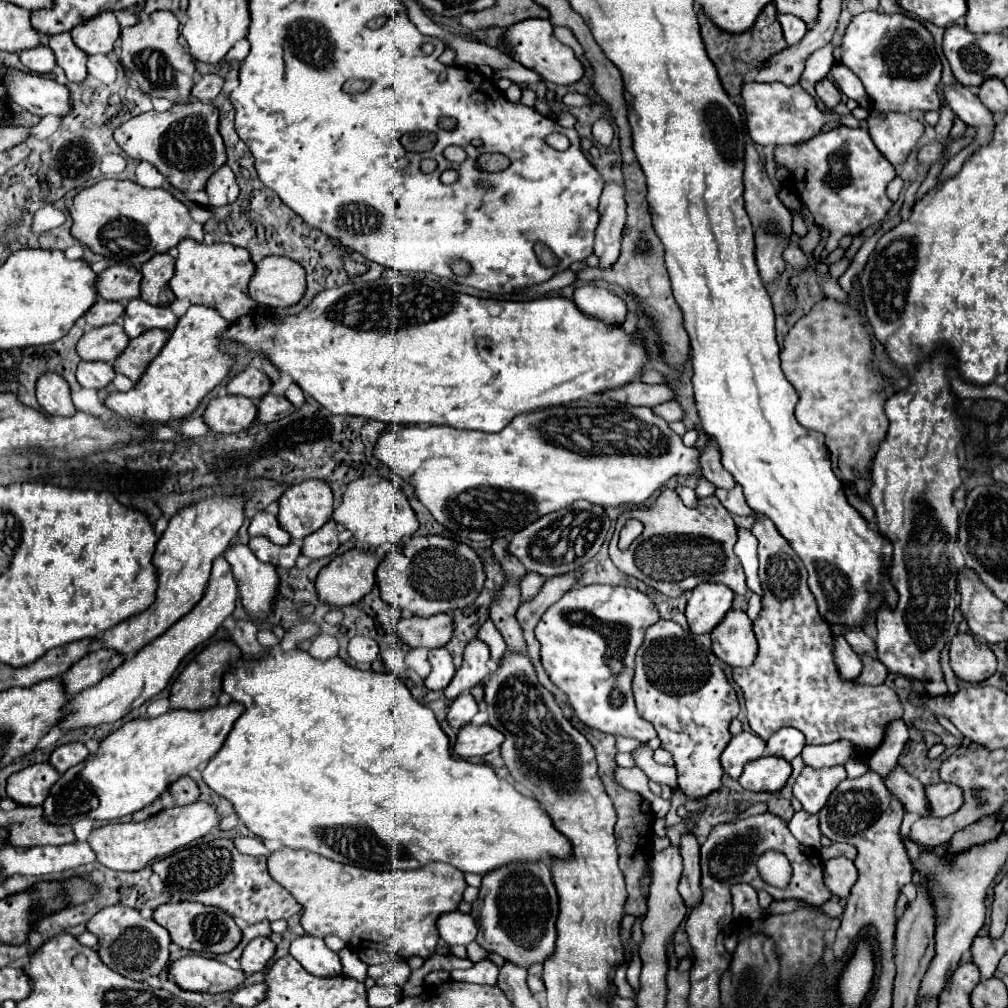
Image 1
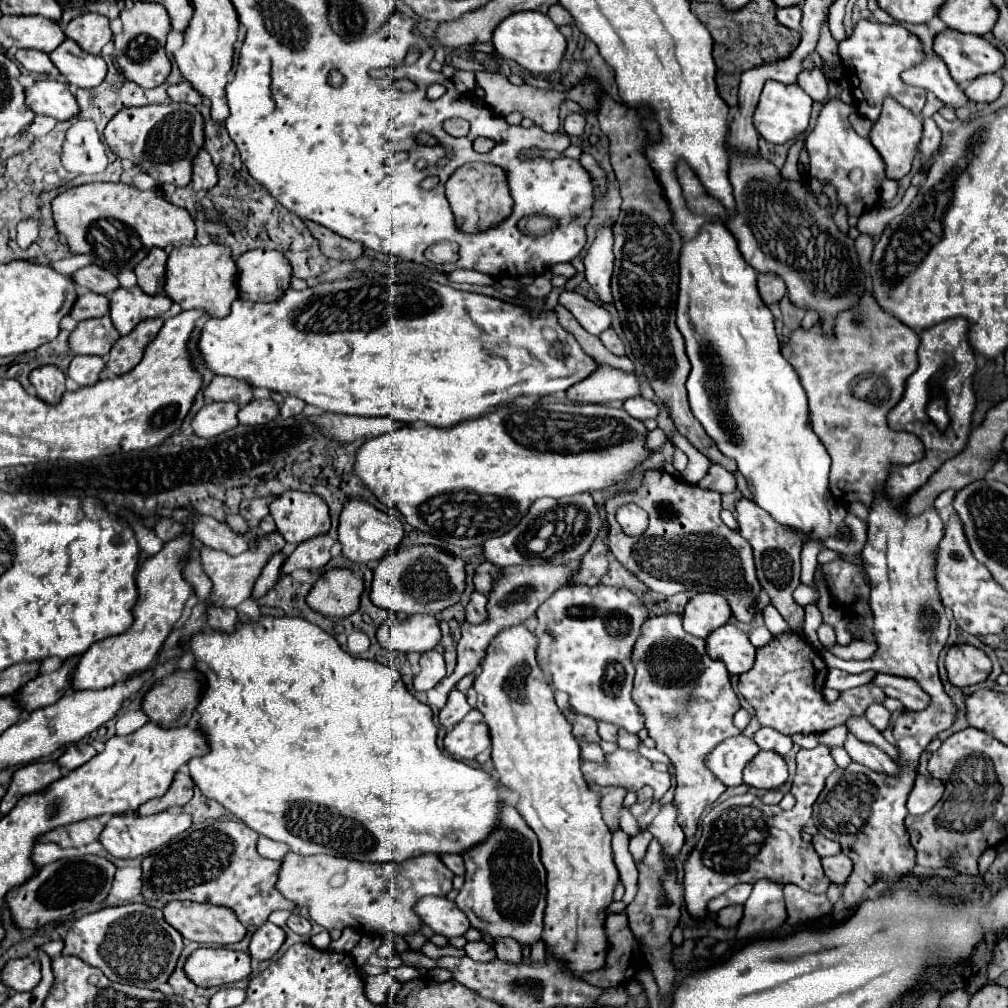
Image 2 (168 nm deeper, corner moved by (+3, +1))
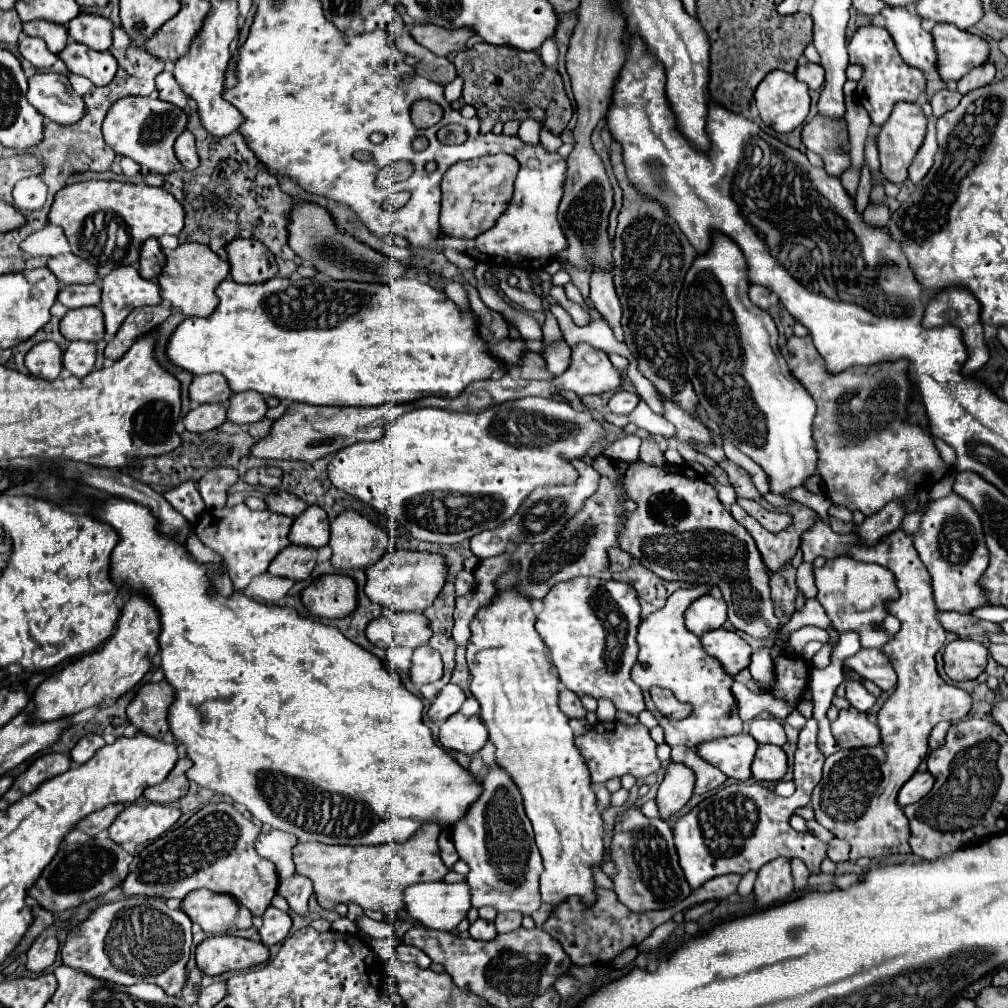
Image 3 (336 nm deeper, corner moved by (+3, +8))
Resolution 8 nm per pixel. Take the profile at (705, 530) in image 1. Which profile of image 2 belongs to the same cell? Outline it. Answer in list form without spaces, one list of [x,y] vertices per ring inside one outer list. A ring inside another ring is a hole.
[[[646,471],[640,489],[618,493],[606,501],[606,513],[610,523],[608,547],[612,555],[652,591],[662,595],[676,595],[680,591],[714,591],[726,597],[738,621],[750,623],[760,593],[754,559],[750,543],[746,543],[738,531],[728,529],[722,523],[718,493],[690,487],[666,471]],[[628,503],[636,503],[650,517],[650,525],[640,537],[624,535],[614,519],[616,509]]]

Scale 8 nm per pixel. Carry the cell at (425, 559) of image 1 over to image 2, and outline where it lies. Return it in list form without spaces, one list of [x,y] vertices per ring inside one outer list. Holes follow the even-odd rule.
[[[412,545],[412,547],[400,547],[390,551],[374,569],[374,581],[370,591],[370,601],[378,607],[388,609],[390,613],[426,613],[426,615],[438,615],[450,605],[456,605],[466,589],[466,561],[460,557],[454,557],[434,545]]]

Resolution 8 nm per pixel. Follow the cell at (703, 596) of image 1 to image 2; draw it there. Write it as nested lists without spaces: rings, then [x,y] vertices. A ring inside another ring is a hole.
[[[698,593],[688,601],[682,617],[690,635],[706,639],[714,629],[728,623],[730,607],[718,593]]]

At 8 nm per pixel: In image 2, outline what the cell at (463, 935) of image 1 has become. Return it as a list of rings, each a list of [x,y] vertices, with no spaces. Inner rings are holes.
[[[426,897],[416,905],[416,913],[420,919],[438,935],[448,939],[460,937],[470,929],[468,917],[456,907],[456,903],[446,897]]]

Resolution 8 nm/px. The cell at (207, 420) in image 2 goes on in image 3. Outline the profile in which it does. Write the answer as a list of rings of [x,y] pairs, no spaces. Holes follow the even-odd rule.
[[[202,404],[194,406],[186,416],[184,416],[184,426],[188,432],[208,432],[218,428],[222,422],[226,422],[226,404]]]

